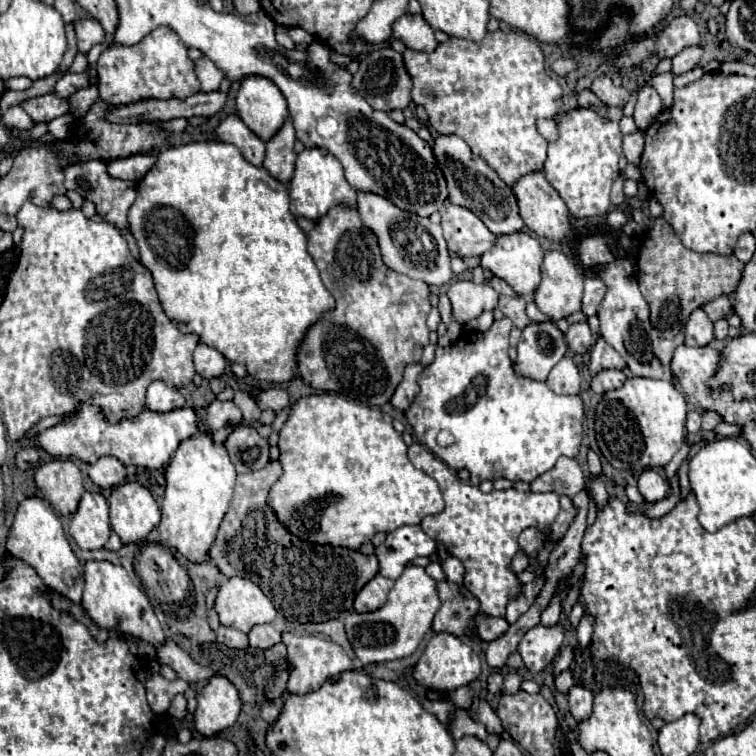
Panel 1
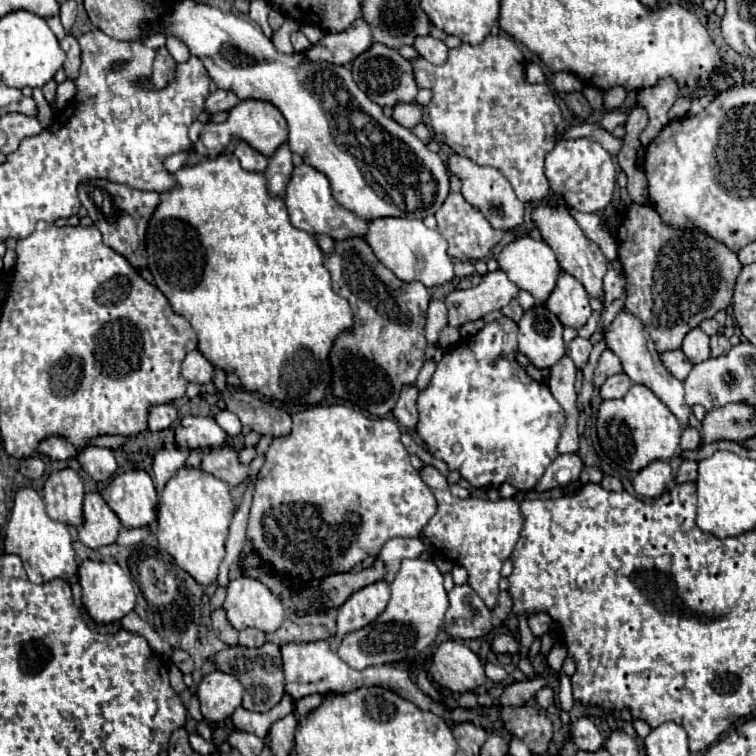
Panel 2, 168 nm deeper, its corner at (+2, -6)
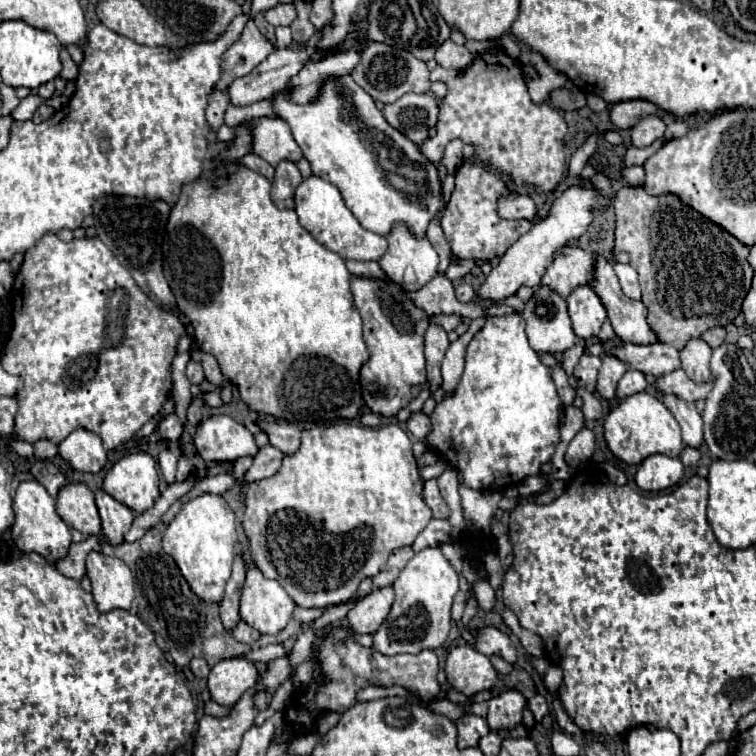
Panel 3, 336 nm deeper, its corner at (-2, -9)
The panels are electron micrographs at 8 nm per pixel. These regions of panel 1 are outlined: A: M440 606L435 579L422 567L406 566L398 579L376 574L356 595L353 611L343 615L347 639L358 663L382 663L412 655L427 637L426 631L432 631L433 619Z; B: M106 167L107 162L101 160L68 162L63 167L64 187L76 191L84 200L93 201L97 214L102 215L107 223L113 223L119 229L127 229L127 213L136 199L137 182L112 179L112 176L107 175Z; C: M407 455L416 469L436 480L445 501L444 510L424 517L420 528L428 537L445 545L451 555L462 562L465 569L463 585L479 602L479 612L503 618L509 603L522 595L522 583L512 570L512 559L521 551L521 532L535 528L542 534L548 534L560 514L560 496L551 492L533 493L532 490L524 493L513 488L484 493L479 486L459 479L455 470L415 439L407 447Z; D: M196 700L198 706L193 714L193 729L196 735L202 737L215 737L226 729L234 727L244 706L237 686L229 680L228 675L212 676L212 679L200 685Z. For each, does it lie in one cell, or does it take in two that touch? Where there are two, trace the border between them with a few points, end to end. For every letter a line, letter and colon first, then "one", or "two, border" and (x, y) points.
A: two, border (395, 579), (387, 593), (385, 602), (381, 606), (366, 612), (353, 610)
B: one
C: one
D: one

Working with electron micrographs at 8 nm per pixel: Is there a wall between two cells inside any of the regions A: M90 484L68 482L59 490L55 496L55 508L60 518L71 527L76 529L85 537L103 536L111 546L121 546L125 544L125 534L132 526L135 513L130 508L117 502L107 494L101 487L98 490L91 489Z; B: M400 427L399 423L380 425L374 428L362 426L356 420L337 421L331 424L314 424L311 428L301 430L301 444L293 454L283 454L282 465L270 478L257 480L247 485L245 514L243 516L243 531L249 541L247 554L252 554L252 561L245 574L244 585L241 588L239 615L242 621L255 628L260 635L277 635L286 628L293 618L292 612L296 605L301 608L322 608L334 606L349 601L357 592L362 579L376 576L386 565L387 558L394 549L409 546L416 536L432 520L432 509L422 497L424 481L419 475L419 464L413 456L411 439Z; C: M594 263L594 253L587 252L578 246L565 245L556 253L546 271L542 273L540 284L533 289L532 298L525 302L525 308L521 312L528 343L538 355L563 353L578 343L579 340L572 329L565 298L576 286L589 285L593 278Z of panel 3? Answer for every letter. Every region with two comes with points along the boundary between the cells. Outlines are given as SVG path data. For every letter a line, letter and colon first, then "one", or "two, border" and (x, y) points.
A: two, border (94, 490), (94, 502), (99, 515), (101, 535)
B: two, border (251, 564), (254, 564), (265, 577), (275, 579), (296, 604)
C: two, border (539, 285), (549, 287), (564, 299)

